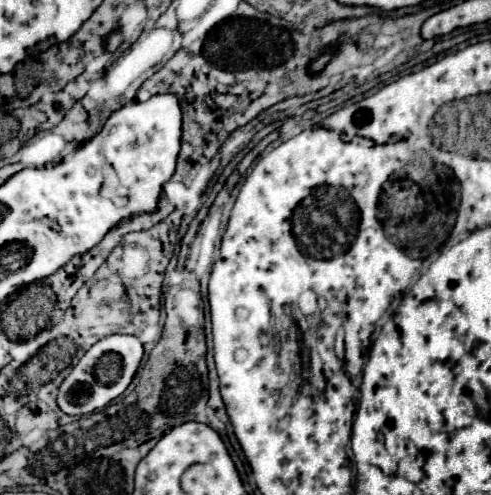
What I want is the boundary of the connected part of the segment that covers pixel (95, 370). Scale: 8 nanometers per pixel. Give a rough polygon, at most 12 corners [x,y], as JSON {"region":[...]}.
{"region":[[135,335],[97,341],[61,383],[67,415],[101,411],[143,359]]}

